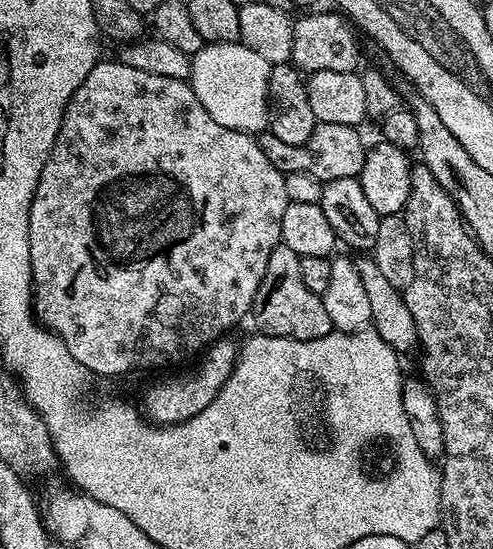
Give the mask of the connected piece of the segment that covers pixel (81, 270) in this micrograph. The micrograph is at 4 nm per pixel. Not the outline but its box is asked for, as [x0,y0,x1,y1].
[29,59,289,377]

